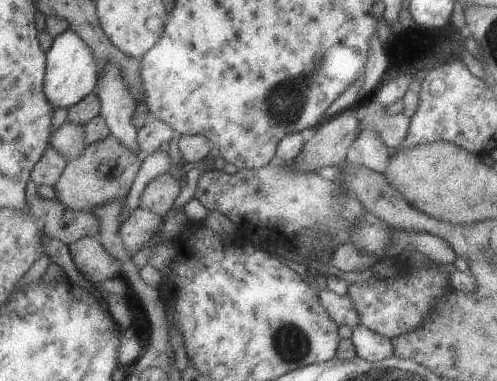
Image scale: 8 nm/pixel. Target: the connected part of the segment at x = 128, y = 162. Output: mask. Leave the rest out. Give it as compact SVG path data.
M110 134L103 140L92 142L82 157L67 162L60 181L54 186L57 199L70 209L93 211L110 200L126 198L141 171L143 161L143 156Z

